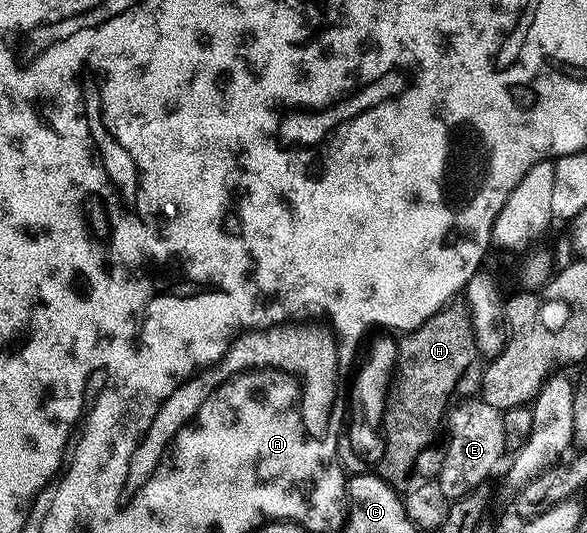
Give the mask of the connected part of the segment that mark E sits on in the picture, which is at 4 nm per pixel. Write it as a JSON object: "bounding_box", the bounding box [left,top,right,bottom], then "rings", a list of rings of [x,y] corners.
{"bounding_box":[437,397,507,499],"rings":[[[479,397],[455,405],[456,403],[450,408],[451,415],[449,413],[447,417],[450,437],[437,475],[440,490],[450,499],[465,497],[478,490],[507,449],[503,435],[502,410],[491,407]]]}

